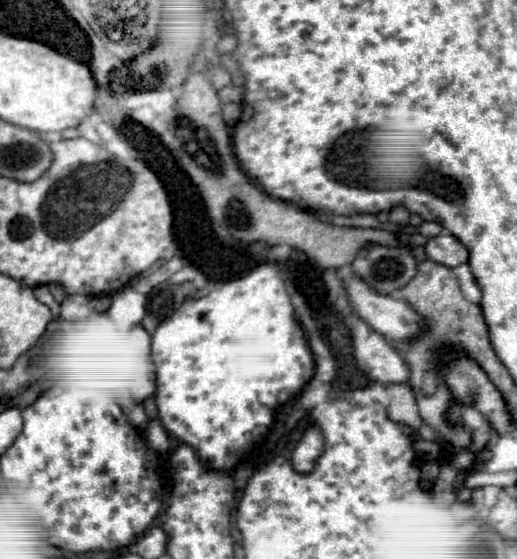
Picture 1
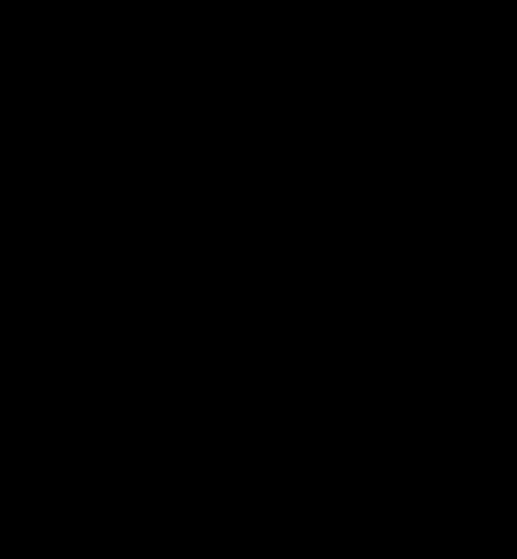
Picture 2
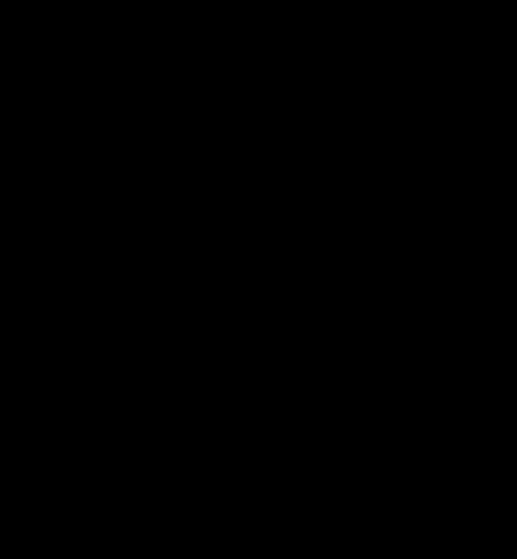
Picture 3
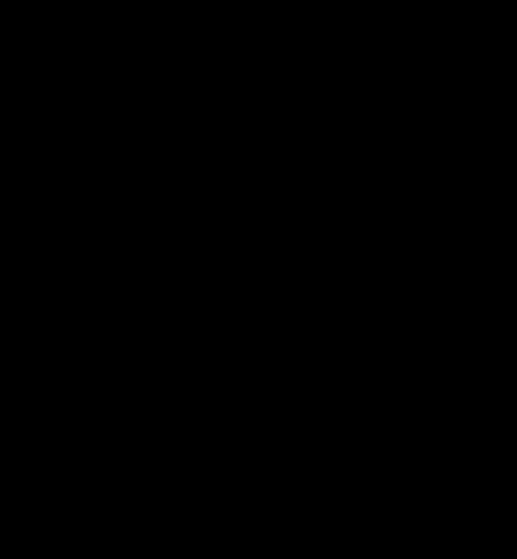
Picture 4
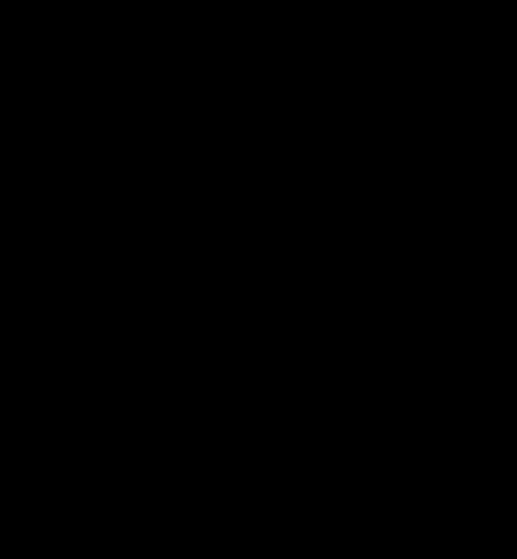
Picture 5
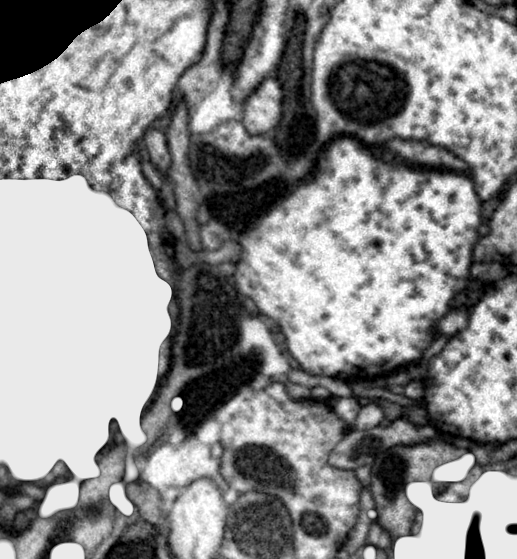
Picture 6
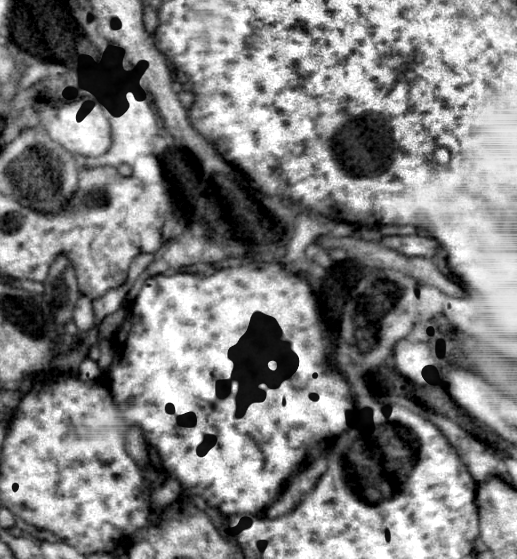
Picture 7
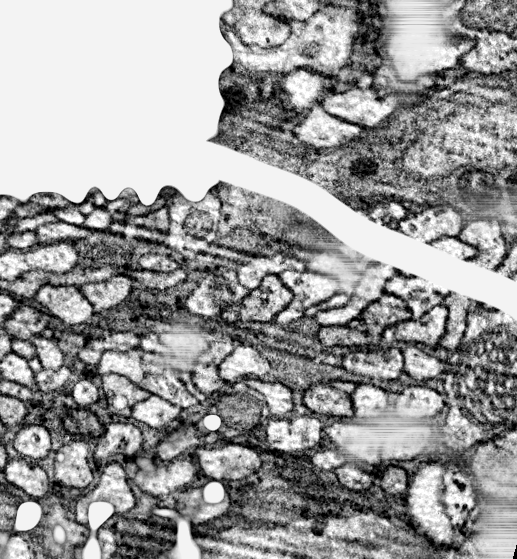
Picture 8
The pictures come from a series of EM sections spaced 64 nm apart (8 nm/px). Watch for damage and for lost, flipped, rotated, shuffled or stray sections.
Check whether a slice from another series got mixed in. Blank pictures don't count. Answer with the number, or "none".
8

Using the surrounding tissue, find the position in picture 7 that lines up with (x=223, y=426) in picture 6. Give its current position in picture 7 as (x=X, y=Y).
(x=143, y=183)

